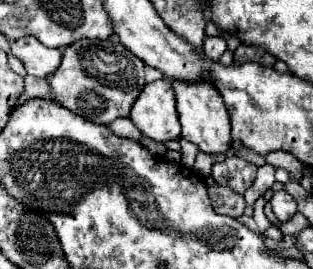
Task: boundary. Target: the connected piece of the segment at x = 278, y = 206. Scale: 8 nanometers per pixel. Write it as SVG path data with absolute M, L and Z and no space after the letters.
M279 190L273 194L271 198L271 204L273 204L273 212L277 216L279 222L287 222L295 212L297 212L297 204L295 204L295 198L291 198L287 192Z

